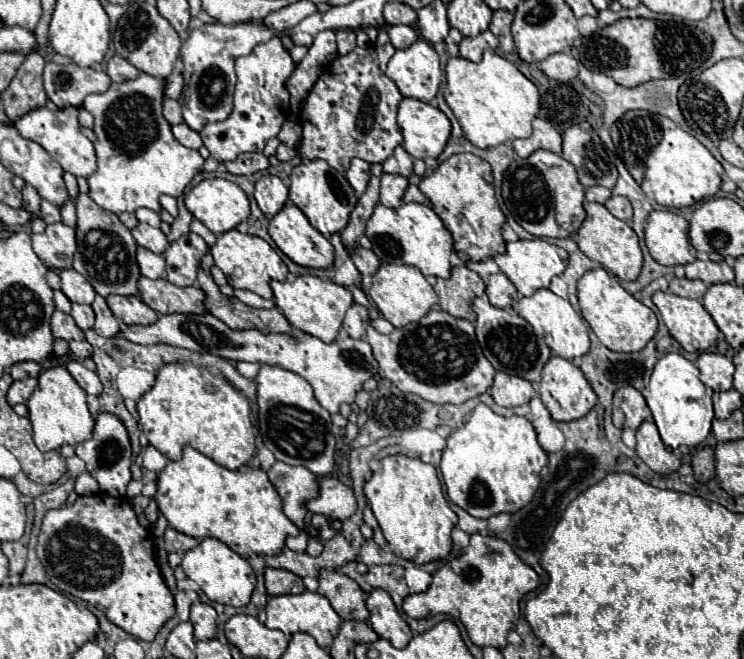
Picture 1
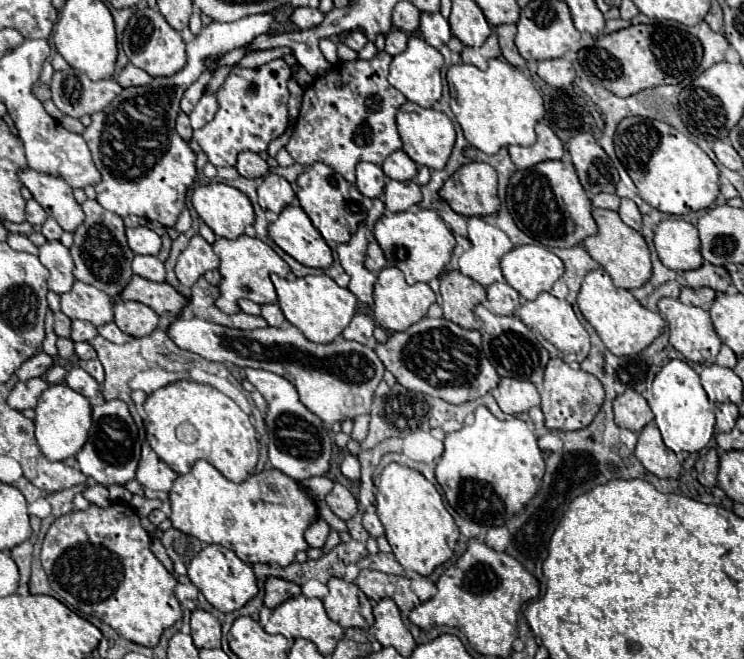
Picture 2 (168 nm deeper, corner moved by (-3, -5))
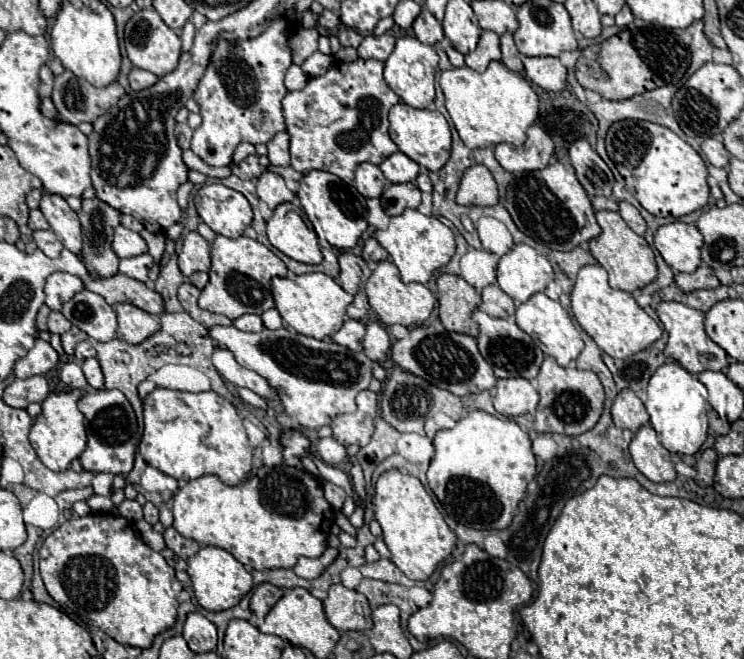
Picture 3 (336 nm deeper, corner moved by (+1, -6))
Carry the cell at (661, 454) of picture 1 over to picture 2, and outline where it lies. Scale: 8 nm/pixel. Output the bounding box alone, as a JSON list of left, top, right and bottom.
[634,423,682,479]

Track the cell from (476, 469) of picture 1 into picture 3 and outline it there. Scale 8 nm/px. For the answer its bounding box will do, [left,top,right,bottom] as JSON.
[426,410,536,528]

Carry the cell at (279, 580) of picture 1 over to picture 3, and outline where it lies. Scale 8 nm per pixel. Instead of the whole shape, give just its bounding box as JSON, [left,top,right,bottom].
[250,584,282,618]

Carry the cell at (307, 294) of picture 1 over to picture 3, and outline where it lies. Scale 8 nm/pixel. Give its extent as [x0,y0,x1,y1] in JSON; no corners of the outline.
[272,272,352,340]

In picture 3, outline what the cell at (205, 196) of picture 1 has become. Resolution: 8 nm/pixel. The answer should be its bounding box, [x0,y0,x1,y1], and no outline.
[194,184,252,238]

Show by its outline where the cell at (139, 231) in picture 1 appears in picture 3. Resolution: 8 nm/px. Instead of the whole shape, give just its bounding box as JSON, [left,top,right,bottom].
[112,226,146,258]

